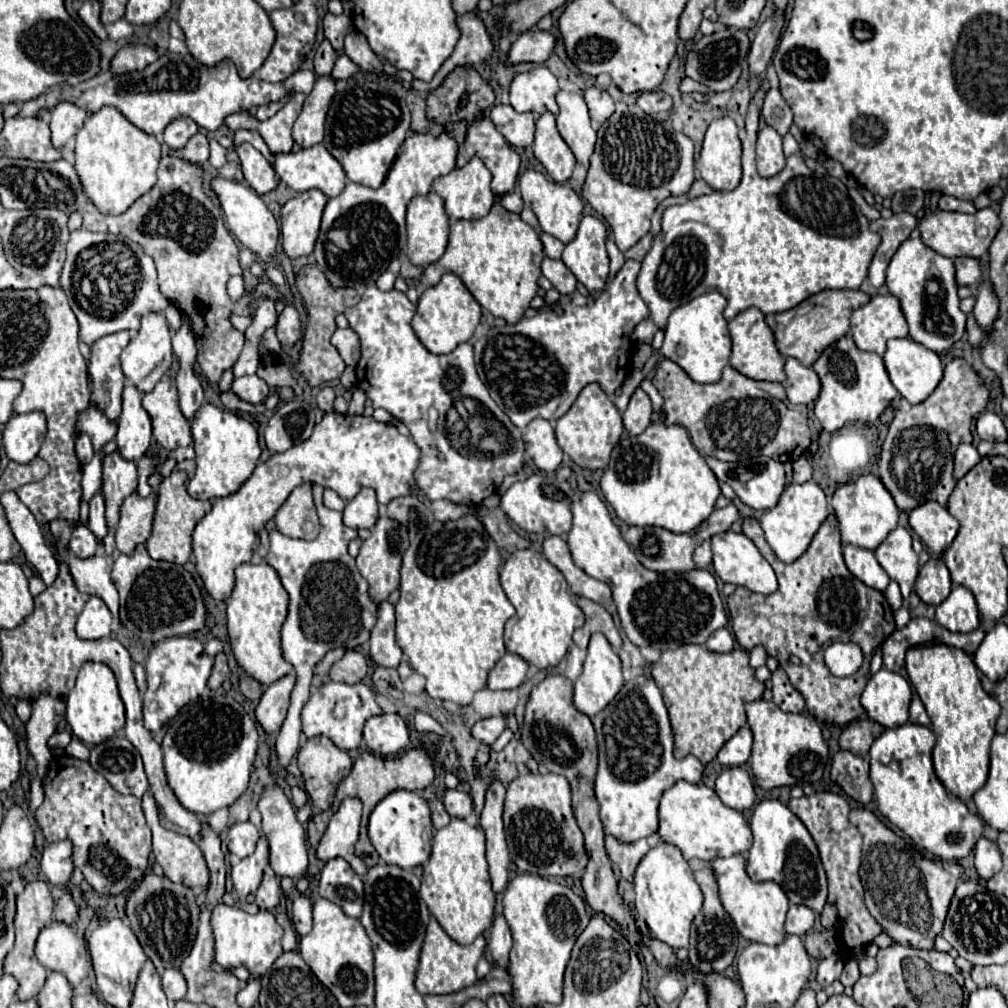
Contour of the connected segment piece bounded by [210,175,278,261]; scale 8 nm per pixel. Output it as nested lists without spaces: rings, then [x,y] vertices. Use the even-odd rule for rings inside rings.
[[[220,175],[210,181],[210,189],[216,193],[226,225],[236,235],[236,239],[248,249],[252,249],[262,261],[272,261],[276,245],[278,245],[278,225],[276,225],[274,215],[264,205],[264,201],[258,197],[258,193],[250,187],[244,187],[238,181],[230,181]]]

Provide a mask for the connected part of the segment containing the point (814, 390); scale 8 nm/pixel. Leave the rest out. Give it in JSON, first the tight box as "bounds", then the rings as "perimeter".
{"bounds":[786,359,820,403],"perimeter":[[[786,359],[786,395],[790,403],[812,403],[820,395],[820,377],[812,367],[802,365],[798,359]]]}

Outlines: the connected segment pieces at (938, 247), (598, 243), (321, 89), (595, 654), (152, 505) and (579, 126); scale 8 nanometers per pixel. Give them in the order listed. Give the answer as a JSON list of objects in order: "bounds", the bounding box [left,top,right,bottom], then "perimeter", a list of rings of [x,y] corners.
[{"bounds":[918,207,1000,259],"perimeter":[[[988,207],[988,209],[980,209],[972,215],[968,213],[948,213],[948,211],[934,211],[930,215],[926,215],[922,219],[922,223],[918,225],[922,239],[928,247],[932,247],[936,253],[944,255],[944,257],[974,257],[980,259],[982,255],[988,253],[988,247],[992,243],[992,239],[996,237],[996,233],[1000,231],[1000,219],[998,215]]]},{"bounds":[562,217,610,293],"perimeter":[[[584,217],[574,241],[570,241],[562,253],[564,265],[590,293],[606,287],[610,259],[604,241],[606,225],[596,217]]]},{"bounds":[292,77,336,149],"perimeter":[[[320,77],[314,83],[310,97],[306,97],[304,107],[294,123],[294,129],[292,129],[294,143],[298,143],[304,149],[312,147],[316,143],[322,143],[326,111],[330,107],[334,93],[336,93],[336,87],[334,87],[332,77]]]},{"bounds":[574,633,624,717],"perimeter":[[[594,633],[590,637],[588,655],[586,655],[586,661],[584,661],[584,671],[574,681],[574,707],[584,715],[594,717],[598,711],[602,711],[618,695],[622,685],[624,685],[624,679],[622,679],[620,657],[614,653],[612,645],[608,643],[608,639],[604,639],[604,635]]]},{"bounds":[116,493,156,555],"perimeter":[[[138,493],[128,495],[122,503],[120,521],[116,527],[116,547],[120,553],[130,555],[136,545],[146,543],[152,531],[152,521],[156,513],[156,493],[140,497]]]},{"bounds":[556,91,596,167],"perimeter":[[[558,91],[556,101],[560,107],[560,113],[556,115],[558,131],[572,149],[572,153],[576,155],[576,161],[588,167],[588,159],[596,143],[596,131],[590,125],[584,97],[572,91]]]}]

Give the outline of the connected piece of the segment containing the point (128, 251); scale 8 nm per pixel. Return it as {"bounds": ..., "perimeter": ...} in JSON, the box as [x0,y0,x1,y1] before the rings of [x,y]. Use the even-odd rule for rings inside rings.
{"bounds":[60,229,170,345],"perimeter":[[[76,229],[70,233],[70,241],[66,245],[68,255],[64,261],[64,269],[60,275],[60,287],[64,289],[68,303],[78,319],[80,325],[80,339],[86,345],[92,345],[96,339],[104,337],[104,335],[112,335],[118,331],[138,331],[140,327],[140,319],[144,315],[148,315],[148,311],[156,311],[162,313],[170,301],[160,293],[158,283],[156,283],[156,267],[152,257],[144,255],[142,247],[122,235],[106,235],[106,233],[90,233],[86,229]],[[100,243],[110,243],[112,245],[112,263],[114,263],[114,273],[108,277],[110,283],[110,297],[96,297],[96,295],[84,295],[82,291],[82,271],[84,265],[80,261],[80,253],[96,247]]]}

